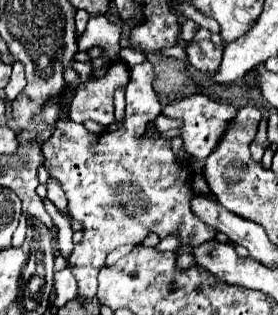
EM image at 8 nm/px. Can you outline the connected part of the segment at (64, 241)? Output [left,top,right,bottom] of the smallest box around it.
[44,199,74,271]

